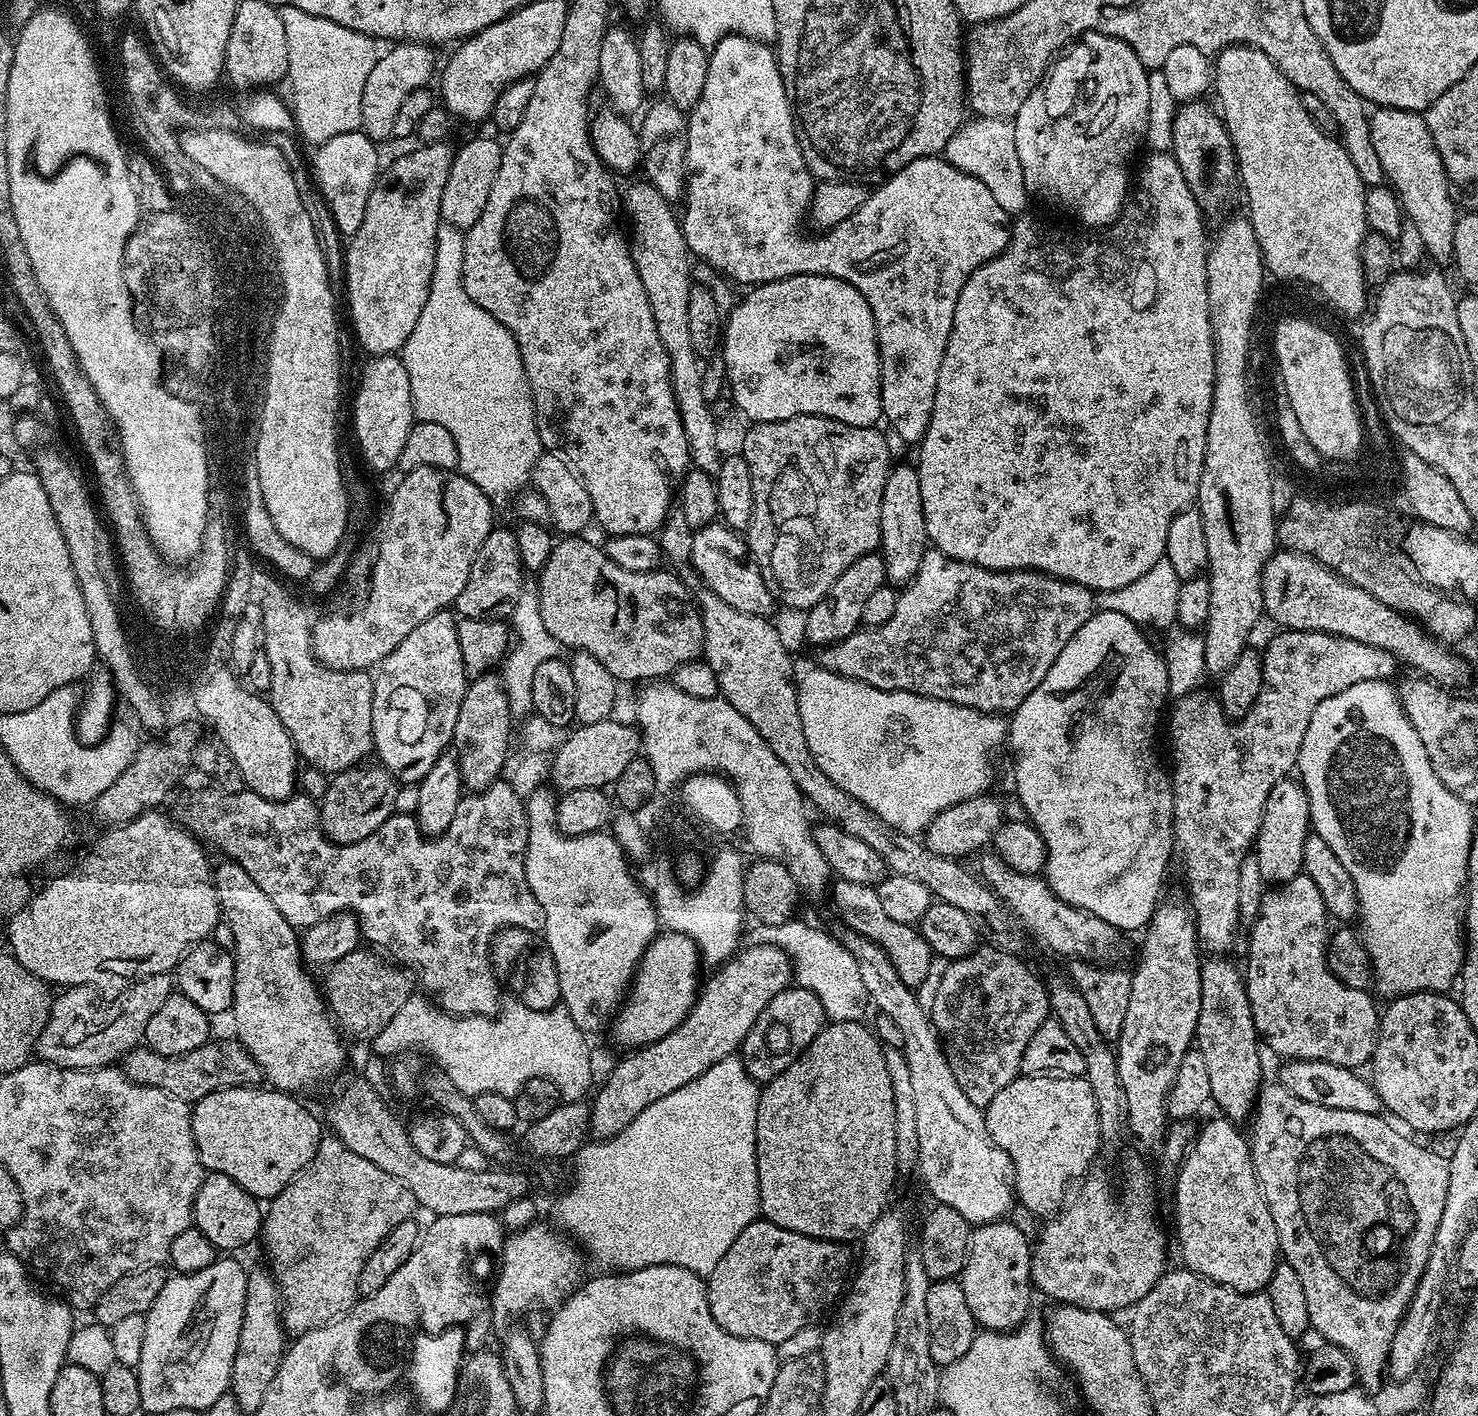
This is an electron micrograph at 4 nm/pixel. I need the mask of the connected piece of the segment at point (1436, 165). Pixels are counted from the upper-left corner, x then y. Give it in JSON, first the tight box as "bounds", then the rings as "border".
{"bounds":[1368,106,1458,265],"border":[[[1376,106],[1368,116],[1368,125],[1370,142],[1374,142],[1378,162],[1382,162],[1385,181],[1399,196],[1406,219],[1418,226],[1425,253],[1431,259],[1433,256],[1437,265],[1447,265],[1454,250],[1454,222],[1458,207],[1452,201],[1454,188],[1434,146],[1434,138],[1430,138],[1427,119],[1418,112]]]}

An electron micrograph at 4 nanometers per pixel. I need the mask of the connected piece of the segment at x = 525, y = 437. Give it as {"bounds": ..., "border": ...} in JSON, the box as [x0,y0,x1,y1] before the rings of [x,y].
{"bounds":[402,223,542,506],"border":[[[441,223],[436,235],[434,274],[430,282],[430,294],[426,298],[426,306],[422,306],[422,314],[418,314],[418,322],[414,322],[414,330],[410,330],[410,338],[406,338],[402,349],[402,359],[406,366],[406,374],[410,374],[413,417],[416,420],[438,422],[438,426],[446,426],[446,430],[450,430],[450,434],[454,434],[454,446],[458,446],[458,471],[460,475],[470,478],[470,482],[474,482],[474,486],[478,486],[478,490],[482,490],[492,499],[493,505],[500,506],[500,503],[507,496],[509,498],[515,497],[529,483],[532,467],[534,462],[538,462],[542,445],[538,434],[538,426],[536,425],[536,407],[532,401],[532,391],[528,385],[526,370],[522,366],[522,354],[518,350],[518,342],[510,334],[510,330],[506,330],[506,326],[502,326],[502,322],[498,322],[498,318],[494,318],[482,306],[475,304],[464,289],[464,279],[462,278],[464,237],[465,233],[461,229]]]}

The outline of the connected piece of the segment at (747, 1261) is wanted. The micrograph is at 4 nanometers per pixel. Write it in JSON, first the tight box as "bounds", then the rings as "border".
{"bounds":[706,1218,854,1345],"border":[[[757,1218],[753,1224],[746,1226],[746,1230],[742,1230],[742,1234],[738,1234],[738,1238],[734,1238],[734,1246],[730,1246],[730,1250],[718,1258],[718,1266],[714,1266],[712,1273],[706,1277],[708,1305],[710,1314],[714,1314],[714,1322],[718,1322],[726,1334],[734,1334],[738,1338],[775,1345],[786,1342],[786,1338],[816,1322],[832,1303],[837,1303],[838,1297],[845,1291],[854,1260],[848,1257],[844,1248],[847,1247],[835,1240],[810,1238],[769,1220]]]}

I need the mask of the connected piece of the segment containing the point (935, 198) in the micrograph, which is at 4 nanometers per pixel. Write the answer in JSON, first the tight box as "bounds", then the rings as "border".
{"bounds":[682,36,1010,446],"border":[[[723,36],[711,49],[708,57],[708,69],[706,70],[706,87],[702,90],[702,98],[688,117],[688,179],[684,185],[682,205],[682,227],[684,237],[688,243],[688,251],[697,261],[705,260],[712,268],[717,268],[724,276],[737,280],[747,286],[759,286],[769,284],[775,280],[785,280],[791,276],[829,276],[838,278],[866,298],[866,302],[872,308],[874,322],[876,323],[876,337],[880,347],[880,410],[883,419],[888,420],[890,427],[896,431],[900,440],[912,446],[919,445],[924,439],[926,430],[930,426],[930,414],[934,410],[934,394],[938,386],[938,366],[942,366],[942,354],[946,354],[946,342],[950,338],[950,330],[954,322],[954,306],[958,306],[958,294],[962,294],[962,286],[966,286],[966,278],[978,270],[986,262],[990,262],[1000,254],[1000,251],[1008,244],[1010,231],[1010,215],[999,205],[999,202],[991,194],[990,190],[976,177],[956,169],[946,159],[940,156],[923,156],[914,162],[907,164],[902,170],[891,173],[879,185],[880,188],[869,191],[868,200],[846,218],[846,222],[838,222],[838,226],[821,231],[816,236],[804,236],[800,229],[800,223],[805,223],[808,208],[812,204],[812,190],[814,177],[812,171],[806,166],[802,158],[800,143],[796,137],[796,121],[792,115],[792,101],[786,94],[784,79],[780,73],[780,62],[776,59],[775,51],[763,40],[752,40],[748,36]]]}

